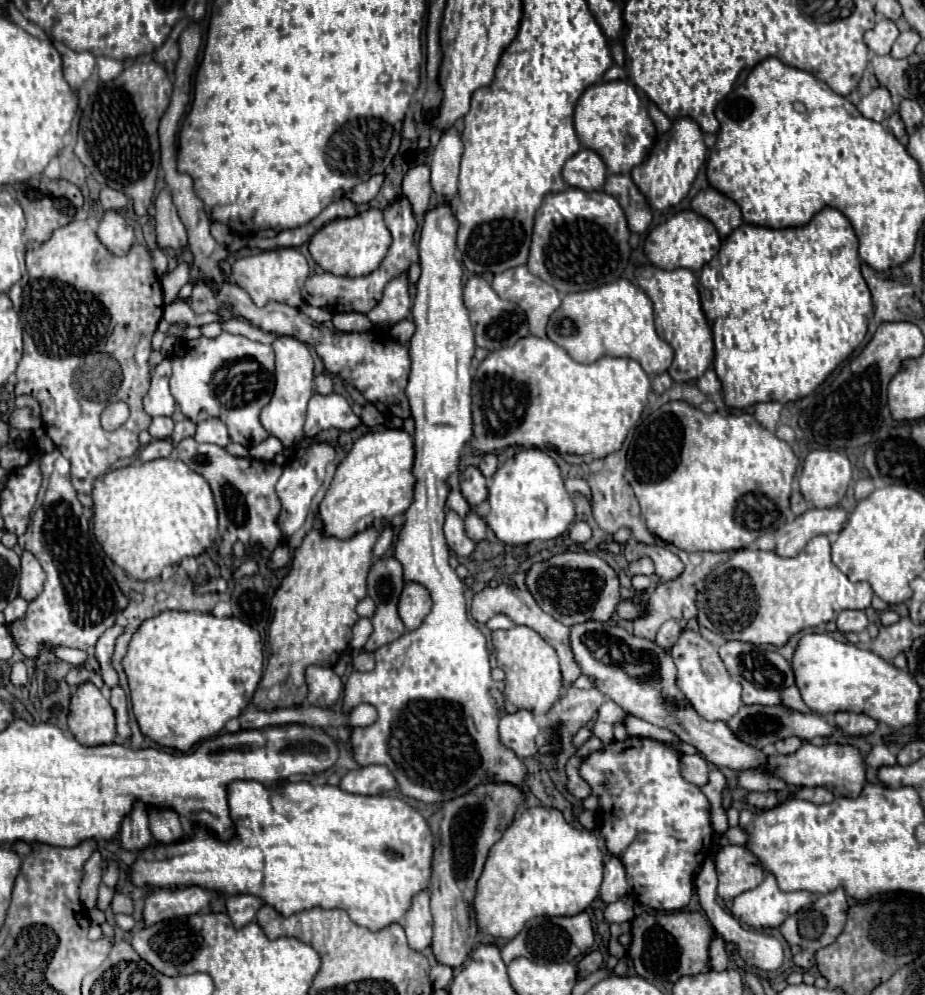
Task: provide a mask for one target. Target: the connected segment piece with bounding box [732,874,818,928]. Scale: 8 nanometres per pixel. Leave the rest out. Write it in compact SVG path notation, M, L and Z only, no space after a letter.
M766 874L764 882L760 886L756 886L754 890L748 890L748 892L742 892L740 896L734 898L732 902L732 914L748 924L750 928L778 928L790 914L798 912L800 908L812 904L818 896L812 894L812 892L782 892L776 884L776 878L772 874Z

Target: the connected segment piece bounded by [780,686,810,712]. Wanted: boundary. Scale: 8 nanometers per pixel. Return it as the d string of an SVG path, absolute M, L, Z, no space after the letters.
M796 686L784 688L784 696L780 696L780 700L782 700L784 706L788 706L788 708L792 708L792 710L798 710L798 712L810 712L810 708L802 702L800 692L796 690Z

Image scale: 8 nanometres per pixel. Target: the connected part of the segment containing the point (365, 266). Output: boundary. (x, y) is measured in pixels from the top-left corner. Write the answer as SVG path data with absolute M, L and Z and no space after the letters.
M368 208L352 218L336 218L324 224L310 240L310 254L318 266L336 276L366 276L374 272L390 248L390 232L378 208Z

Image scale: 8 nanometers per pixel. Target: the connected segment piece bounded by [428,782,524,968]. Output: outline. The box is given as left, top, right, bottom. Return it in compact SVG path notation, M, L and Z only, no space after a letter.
M480 784L472 792L448 800L436 814L428 818L430 826L436 828L432 878L430 878L430 906L434 918L432 950L440 964L458 968L464 964L474 948L474 936L478 934L476 918L472 910L476 882L482 874L488 850L500 840L504 830L512 824L518 806L524 800L524 790L514 784Z

